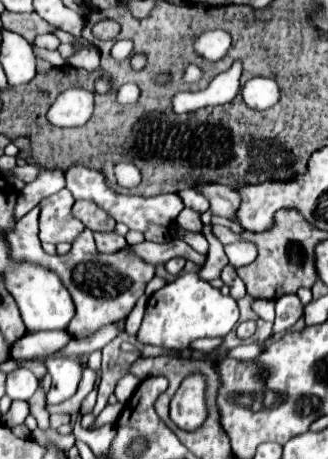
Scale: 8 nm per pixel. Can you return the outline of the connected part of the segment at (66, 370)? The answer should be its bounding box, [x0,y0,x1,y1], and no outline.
[45,356,85,404]

